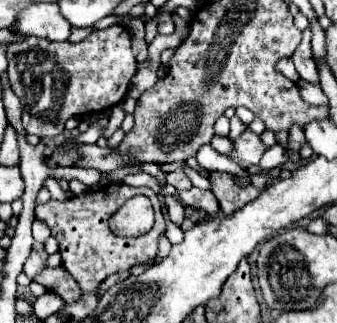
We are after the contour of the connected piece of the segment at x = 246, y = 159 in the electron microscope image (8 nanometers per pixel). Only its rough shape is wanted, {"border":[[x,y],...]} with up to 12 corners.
{"border":[[248,127],[232,139],[230,159],[244,169],[258,165],[266,151]]}

